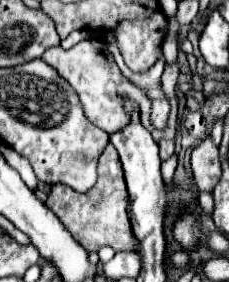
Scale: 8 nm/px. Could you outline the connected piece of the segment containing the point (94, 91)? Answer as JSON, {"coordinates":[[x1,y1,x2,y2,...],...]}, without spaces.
{"coordinates":[[85,40,85,42,79,42,77,46,73,46,71,50,63,50,61,46,57,48,49,48,43,56,41,56,49,66,53,66,61,78,65,78,71,88,77,92,81,104,83,104,83,112,87,116,89,122,93,122,95,126,99,126,101,130,105,130,107,134,111,132,117,132,121,126,129,124,129,116,125,114,125,108,123,108,123,100,133,100,139,104,139,114,141,114,141,122,145,124,145,128,153,134,153,138,159,142,161,138,167,138,167,140,173,140,175,138,175,122,171,120,167,124,165,130,157,130,153,124,151,124,151,100,149,96,145,94,145,90,137,88,133,82,129,82,117,68,113,56,107,52,107,46,103,40]]}

